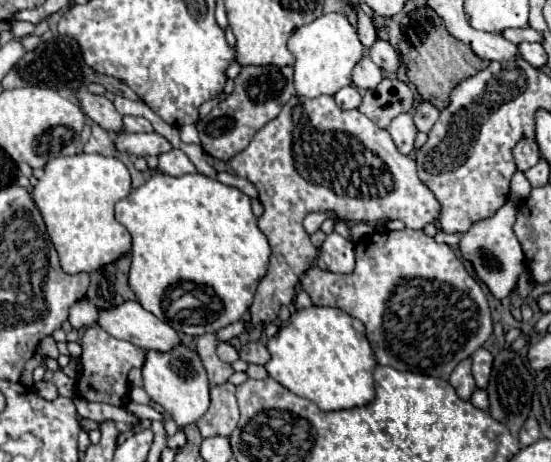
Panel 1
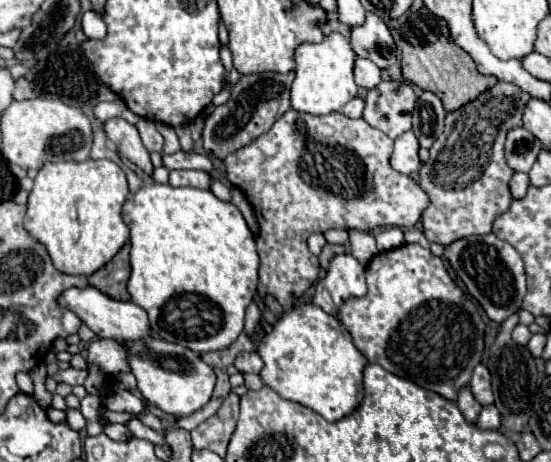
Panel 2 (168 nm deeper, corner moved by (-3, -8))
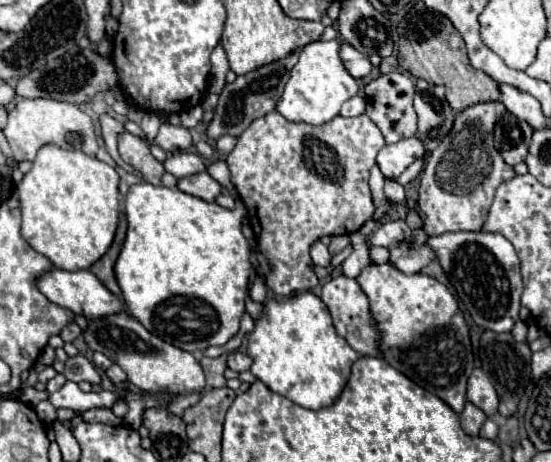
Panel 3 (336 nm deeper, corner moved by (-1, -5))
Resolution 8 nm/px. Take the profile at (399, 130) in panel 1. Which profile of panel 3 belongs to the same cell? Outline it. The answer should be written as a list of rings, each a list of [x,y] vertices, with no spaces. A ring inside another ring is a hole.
[[[405,138],[397,144],[387,144],[379,150],[377,164],[387,178],[397,178],[415,158],[425,156],[425,146],[419,138]]]

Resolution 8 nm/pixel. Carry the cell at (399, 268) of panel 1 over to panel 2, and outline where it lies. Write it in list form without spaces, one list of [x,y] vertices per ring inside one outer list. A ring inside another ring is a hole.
[[[405,243],[397,249],[383,251],[367,263],[367,295],[347,299],[335,317],[347,327],[355,347],[383,369],[397,377],[409,379],[423,389],[435,391],[445,399],[455,401],[463,385],[469,383],[471,371],[481,363],[485,347],[485,323],[471,297],[449,277],[441,257],[435,257],[429,249],[417,243]]]

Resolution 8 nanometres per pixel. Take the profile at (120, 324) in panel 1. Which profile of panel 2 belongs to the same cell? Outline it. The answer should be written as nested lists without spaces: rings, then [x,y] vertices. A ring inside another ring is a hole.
[[[91,285],[85,289],[75,289],[75,287],[67,289],[59,297],[59,303],[63,307],[69,307],[71,311],[75,311],[81,317],[81,321],[91,331],[95,331],[101,339],[115,339],[115,341],[123,341],[123,343],[133,343],[133,341],[143,341],[143,339],[151,337],[151,325],[149,325],[149,317],[147,317],[145,309],[141,309],[133,301],[125,301],[125,303],[115,301]]]

